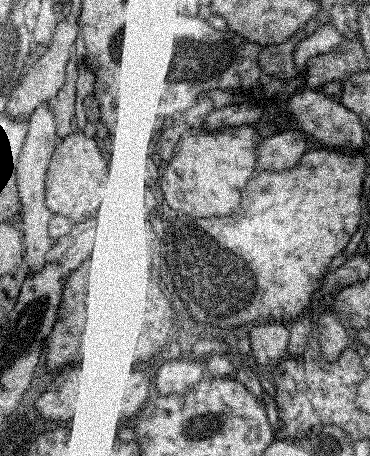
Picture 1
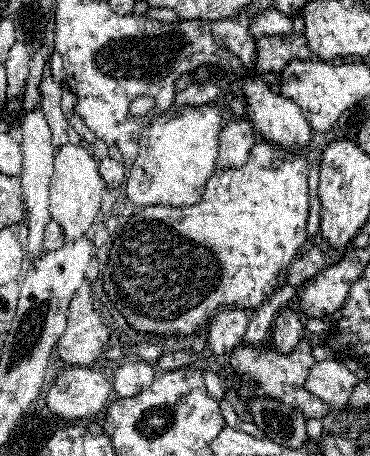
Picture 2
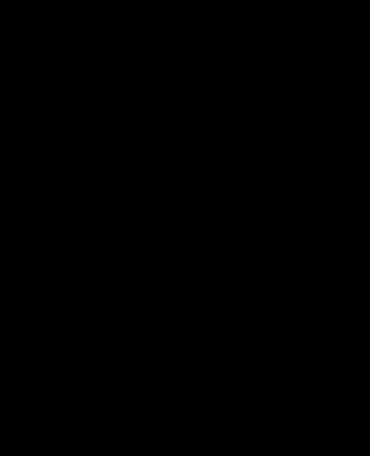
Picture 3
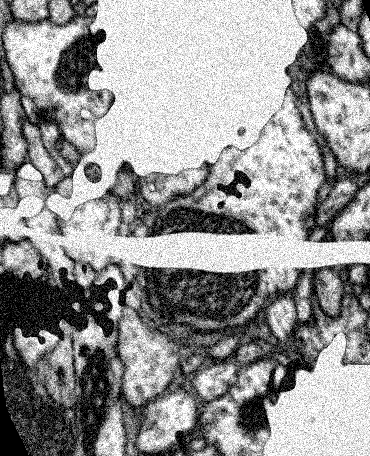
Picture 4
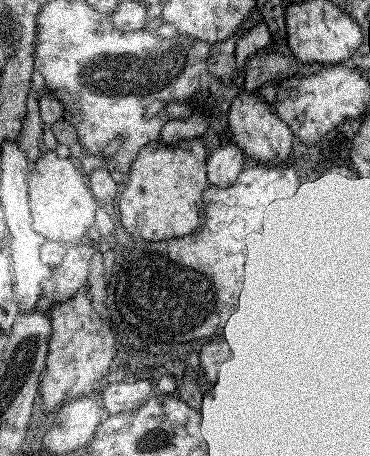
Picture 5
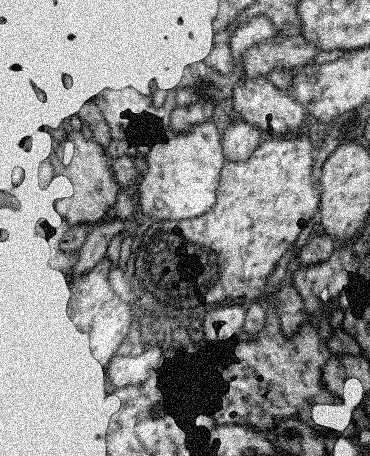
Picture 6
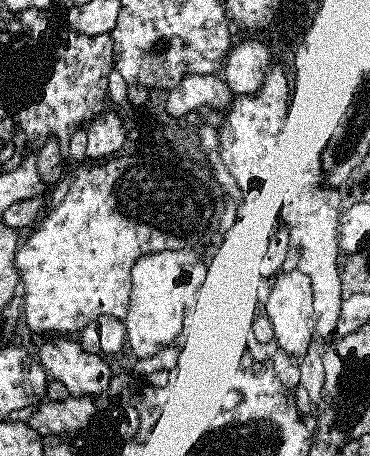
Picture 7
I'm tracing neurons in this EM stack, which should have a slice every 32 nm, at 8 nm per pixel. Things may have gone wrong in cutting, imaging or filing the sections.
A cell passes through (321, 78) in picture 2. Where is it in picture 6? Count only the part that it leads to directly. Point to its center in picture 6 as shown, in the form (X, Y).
(362, 77)

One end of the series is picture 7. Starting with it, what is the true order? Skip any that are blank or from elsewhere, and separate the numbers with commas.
7, 6, 5, 1, 4, 2

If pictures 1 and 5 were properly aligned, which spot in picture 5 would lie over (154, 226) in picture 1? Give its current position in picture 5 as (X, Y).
(105, 255)

